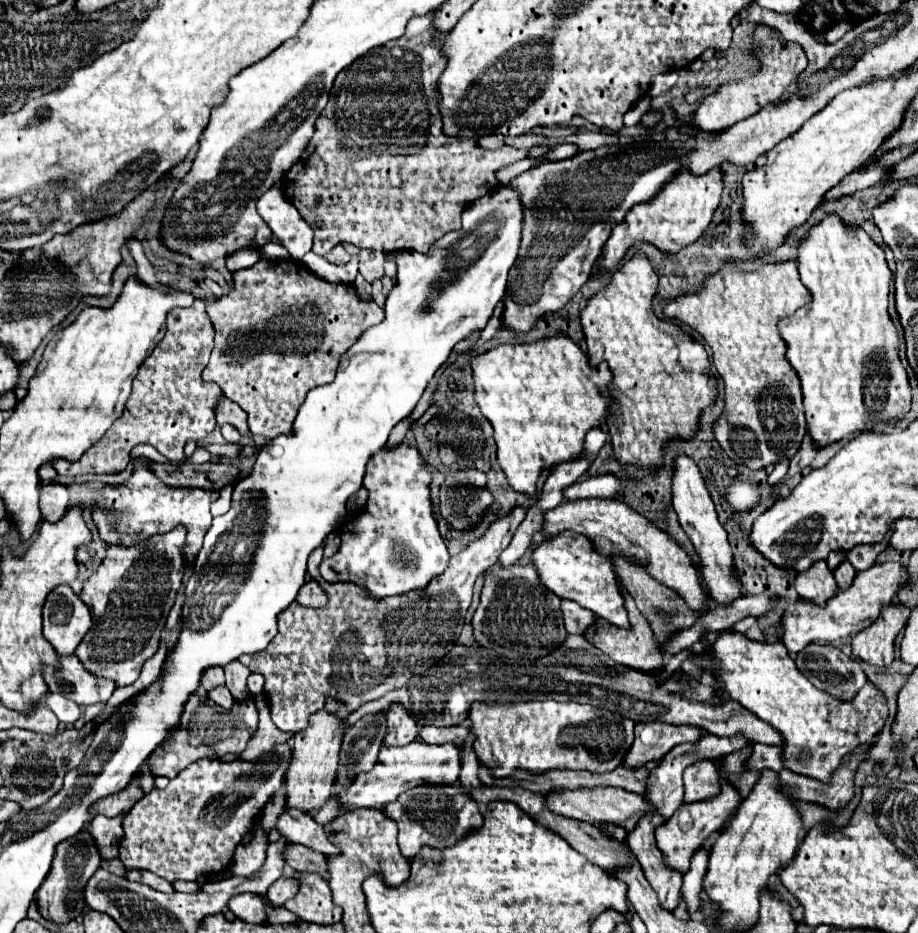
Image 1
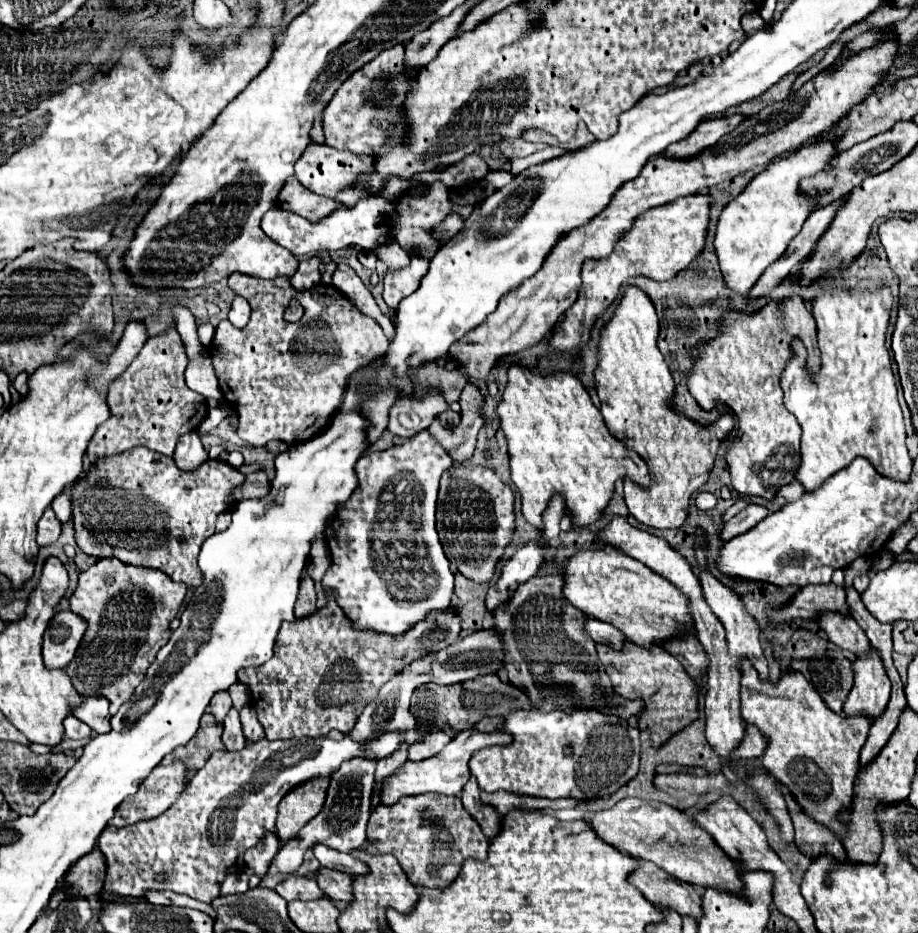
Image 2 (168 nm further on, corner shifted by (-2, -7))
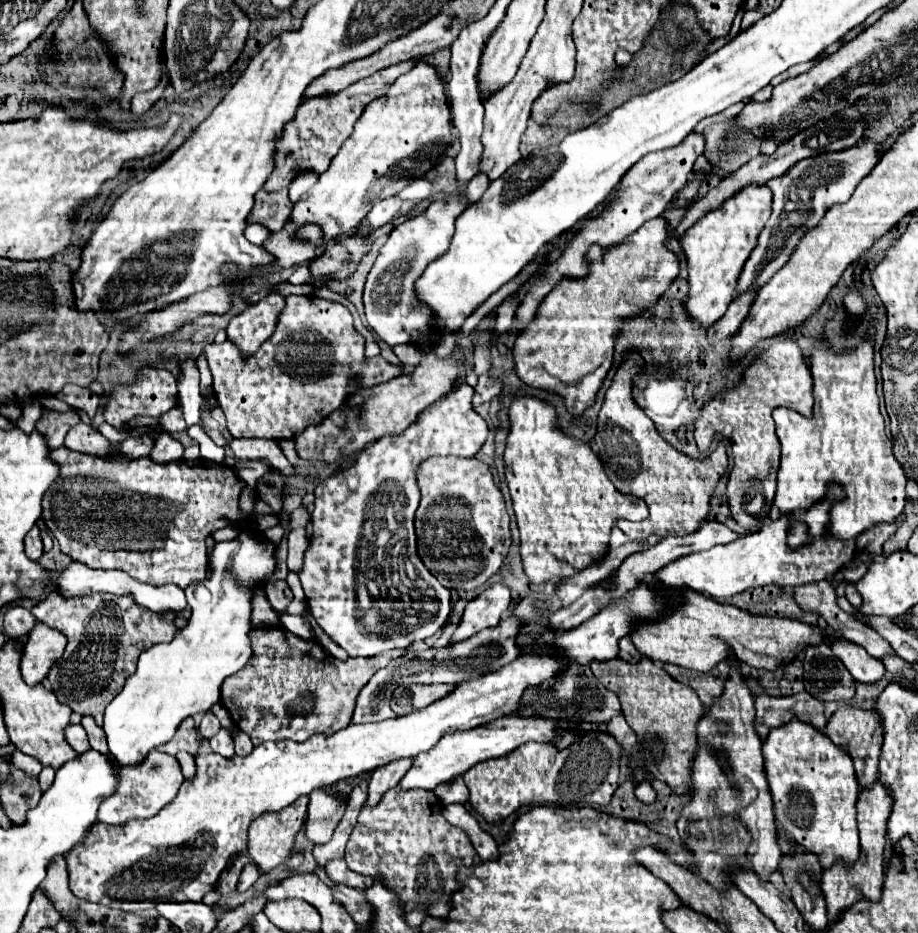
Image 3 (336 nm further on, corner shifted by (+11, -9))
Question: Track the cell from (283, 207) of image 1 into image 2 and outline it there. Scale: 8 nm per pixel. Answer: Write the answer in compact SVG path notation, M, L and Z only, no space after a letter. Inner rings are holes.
M382 196L360 200L352 210L338 208L336 212L328 214L326 218L320 218L318 222L310 222L292 212L282 212L282 208L276 206L276 208L270 208L270 212L266 212L266 216L262 218L262 230L270 240L290 250L294 256L302 258L316 252L344 250L352 244L358 244L358 248L362 250L374 250L388 242L388 232L390 232L390 226L396 222L396 216L398 216L396 204ZM388 218L390 218L390 226L386 224Z

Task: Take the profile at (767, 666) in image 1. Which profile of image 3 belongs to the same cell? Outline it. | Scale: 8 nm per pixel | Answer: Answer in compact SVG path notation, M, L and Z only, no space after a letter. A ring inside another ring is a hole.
M791 718L787 724L771 728L767 740L763 742L765 774L769 780L773 796L773 812L779 828L783 828L795 842L803 844L809 852L821 858L821 866L829 868L837 858L853 864L859 856L859 832L857 832L857 812L855 802L859 796L857 774L853 770L853 760L849 758L845 746L837 746L827 734L819 732L815 726Z

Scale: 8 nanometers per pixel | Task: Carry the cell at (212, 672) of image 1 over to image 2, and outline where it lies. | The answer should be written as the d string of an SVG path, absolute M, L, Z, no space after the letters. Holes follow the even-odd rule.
M218 692L218 696L214 696L214 700L210 702L210 712L216 718L216 722L220 722L220 724L224 722L230 708L232 708L232 700L230 700L228 692Z

